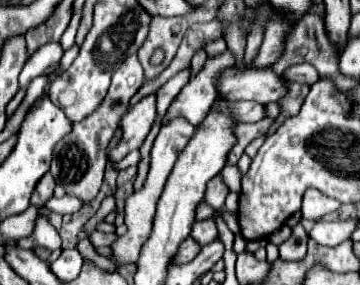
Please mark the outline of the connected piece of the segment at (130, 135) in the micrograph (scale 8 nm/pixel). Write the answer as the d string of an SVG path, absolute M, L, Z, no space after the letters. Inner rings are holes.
M156 94L144 96L134 108L132 112L126 112L122 118L122 128L124 128L124 142L116 146L116 150L112 150L112 156L108 156L110 160L114 158L116 162L122 160L128 152L140 148L146 140L146 136L152 130L152 124L156 122Z

